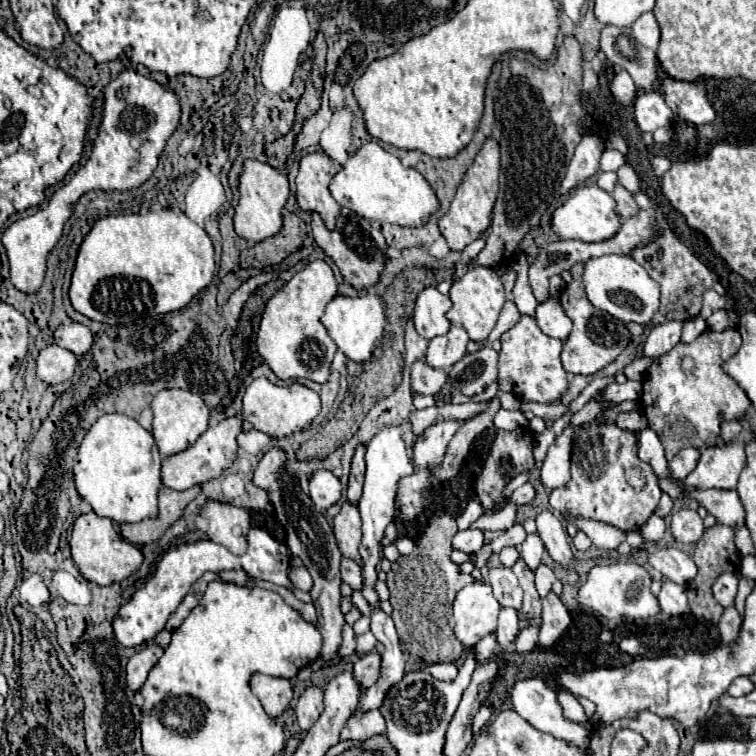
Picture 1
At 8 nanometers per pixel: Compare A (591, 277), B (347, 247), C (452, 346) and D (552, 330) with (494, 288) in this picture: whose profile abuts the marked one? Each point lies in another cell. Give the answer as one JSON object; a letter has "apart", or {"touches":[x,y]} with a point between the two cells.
{"A":"apart","B":"apart","C":{"touches":[463,327]},"D":"apart"}

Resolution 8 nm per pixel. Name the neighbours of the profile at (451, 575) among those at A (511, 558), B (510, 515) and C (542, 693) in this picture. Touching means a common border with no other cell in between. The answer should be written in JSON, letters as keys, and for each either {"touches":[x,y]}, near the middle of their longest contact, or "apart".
{"A":"apart","B":"apart","C":"apart"}

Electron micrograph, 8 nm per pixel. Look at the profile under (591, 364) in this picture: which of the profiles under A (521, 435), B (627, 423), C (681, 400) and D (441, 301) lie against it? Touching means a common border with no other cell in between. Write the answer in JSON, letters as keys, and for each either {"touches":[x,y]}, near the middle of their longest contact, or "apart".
{"A":"apart","B":"apart","C":"apart","D":"apart"}

